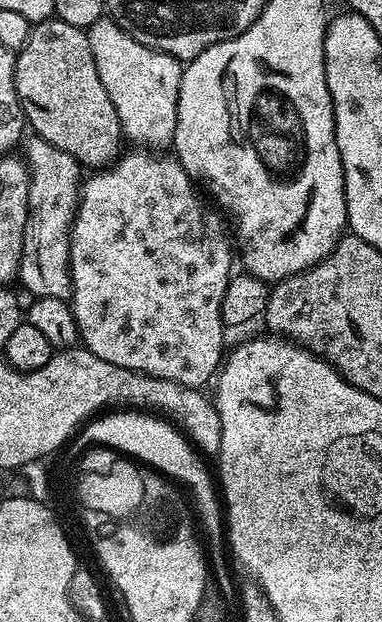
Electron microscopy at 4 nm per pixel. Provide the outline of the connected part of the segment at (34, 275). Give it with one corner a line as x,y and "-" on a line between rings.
34,136
31,142
25,143
26,154
24,153
24,161
26,168
30,172
30,187
28,188
28,224
24,228
24,252
22,253
22,263
20,264
20,272
18,273
21,285
31,290
37,299
40,298
64,298
69,299
72,291
70,288
70,230
74,226
74,217
78,214
78,206
80,203
80,195
84,187
84,170
79,166
78,162
66,150
56,148
52,144
48,144
48,140

